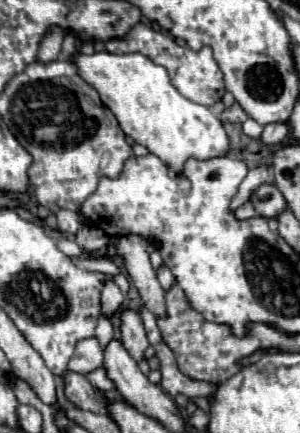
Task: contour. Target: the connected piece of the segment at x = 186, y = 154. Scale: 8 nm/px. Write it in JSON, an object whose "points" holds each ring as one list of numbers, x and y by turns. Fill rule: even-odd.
{"points":[[100,51,94,55,76,53,72,61,78,65,80,77,100,93,102,103,116,115,122,131,136,143,148,147,148,151,168,167,170,177,180,185,188,185,182,175,188,159,194,157,198,161,206,161,228,155,230,141,222,121,208,107,180,95,166,69,152,63,146,55,112,55,108,51]]}

